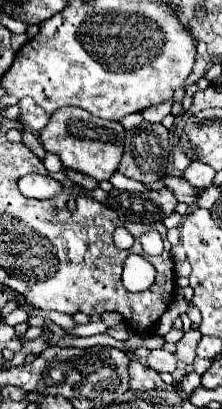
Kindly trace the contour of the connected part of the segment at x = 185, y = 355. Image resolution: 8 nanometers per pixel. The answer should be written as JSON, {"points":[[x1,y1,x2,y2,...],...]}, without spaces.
{"points":[[191,327,189,331,183,333,181,341,177,341,177,359,183,361,183,363,193,363,195,359,195,347,197,347,197,341,201,339,201,333,199,329]]}

